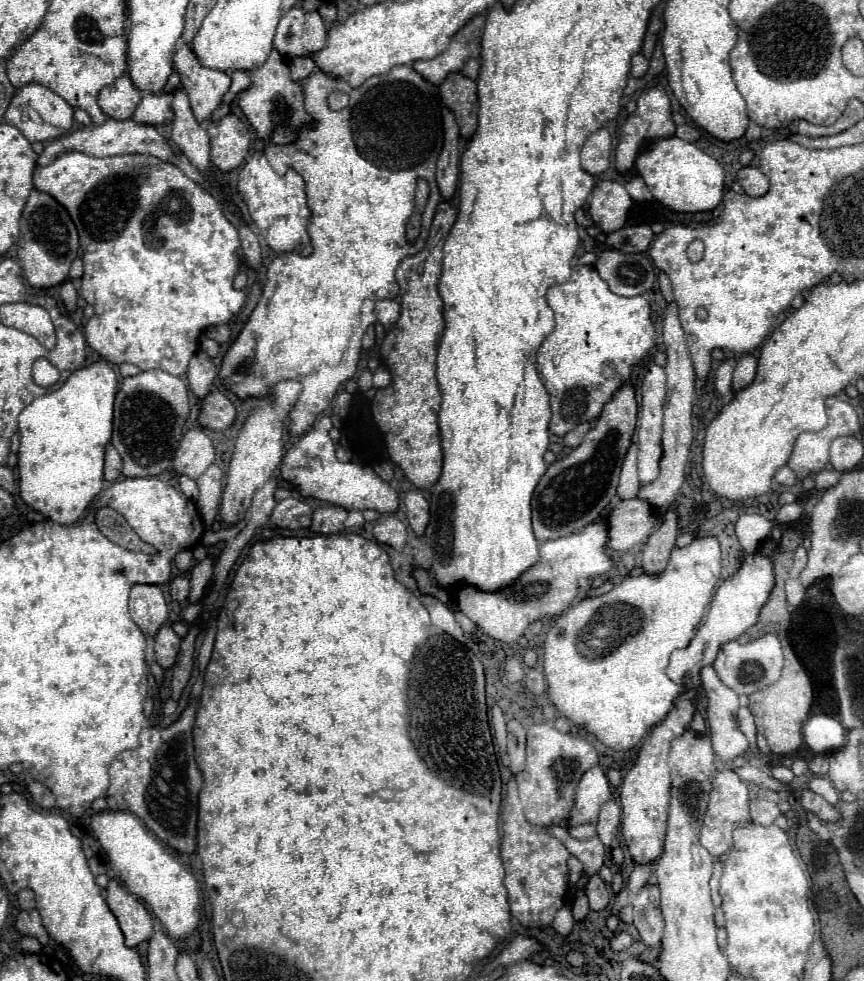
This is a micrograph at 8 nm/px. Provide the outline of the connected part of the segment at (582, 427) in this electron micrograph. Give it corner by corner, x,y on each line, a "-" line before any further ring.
584,422
584,424
578,424
572,432
568,432
566,436
564,436
564,442
566,442
566,446
570,446
570,448
576,448
580,442
582,442
582,438
586,436
586,432
590,430
590,424
588,422

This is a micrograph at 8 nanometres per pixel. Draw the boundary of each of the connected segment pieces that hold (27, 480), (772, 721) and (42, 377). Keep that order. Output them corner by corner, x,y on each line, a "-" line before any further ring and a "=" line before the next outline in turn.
94,362
88,368
80,368
70,374
70,378
50,394
34,398
20,416
20,452
18,452
18,472
20,472
20,498
42,512
58,524
72,524
80,520
88,504
100,494
104,478
104,450
112,438
112,412
116,394
116,372
108,362
=
782,644
782,676
776,684
750,694
750,712
756,718
756,728
762,734
774,754
790,754
802,744
802,726
814,701
811,679
800,662
793,647
=
40,358
34,362
34,380
40,386
52,386
60,378
60,372
56,366
52,366
46,358

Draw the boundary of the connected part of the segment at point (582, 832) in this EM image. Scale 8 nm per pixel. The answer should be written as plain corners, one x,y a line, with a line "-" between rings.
580,824
580,826
568,828
568,832
570,832
570,836
574,836
578,840
586,840
586,838
596,836
596,826
594,824

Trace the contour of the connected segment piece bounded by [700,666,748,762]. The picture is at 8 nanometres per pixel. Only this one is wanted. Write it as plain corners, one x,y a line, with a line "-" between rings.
712,666
702,668
700,682
708,698
708,724
714,754
722,762
732,762
748,750
748,740
736,722
738,694
720,682

